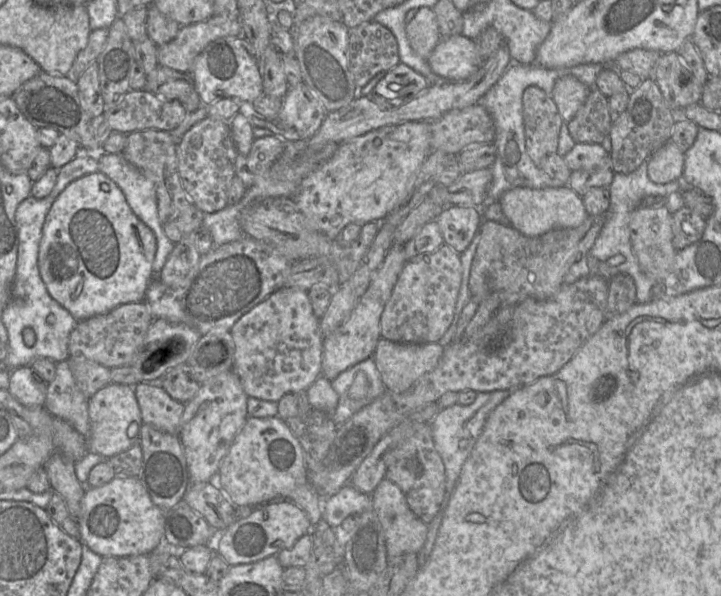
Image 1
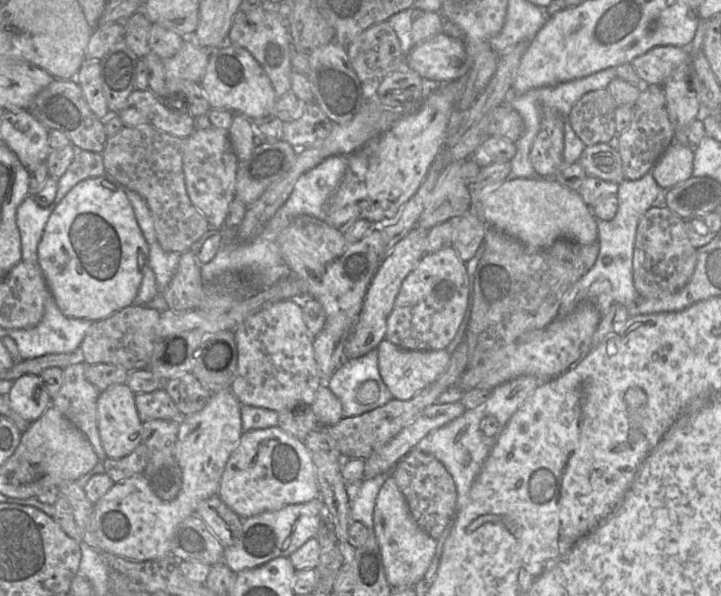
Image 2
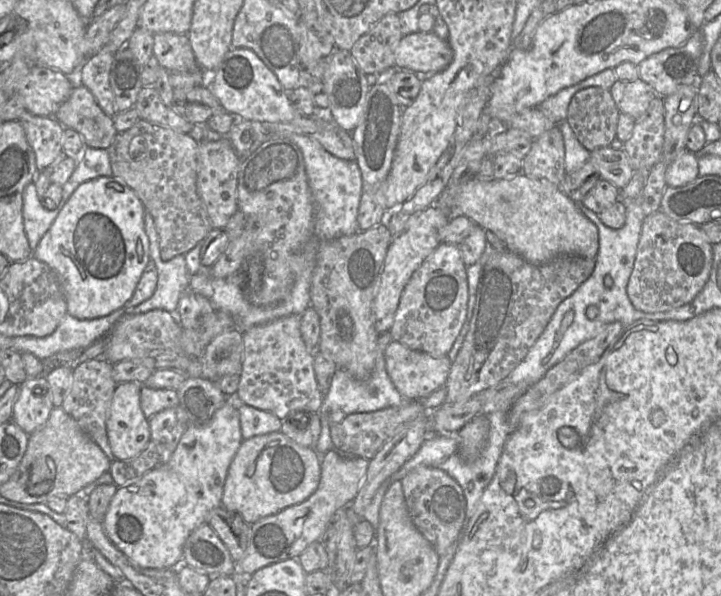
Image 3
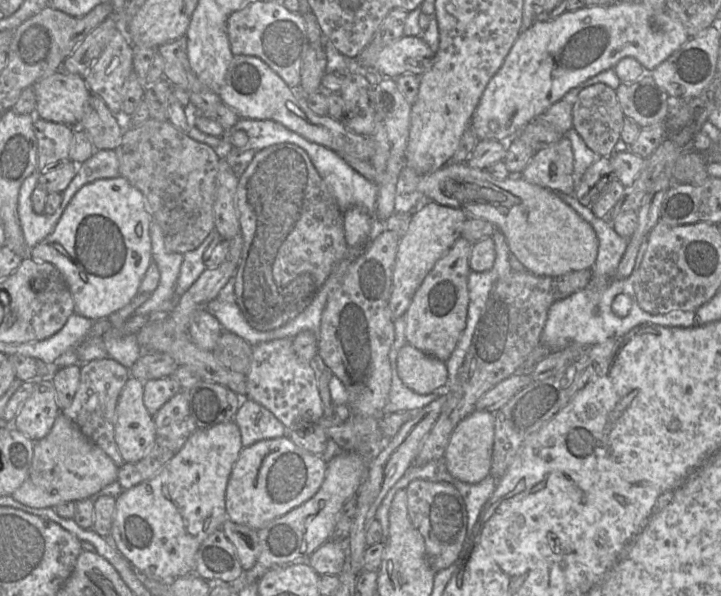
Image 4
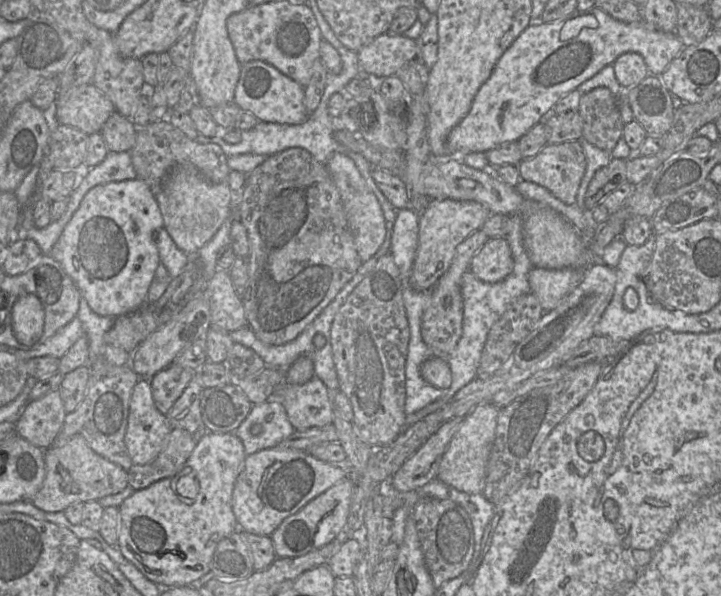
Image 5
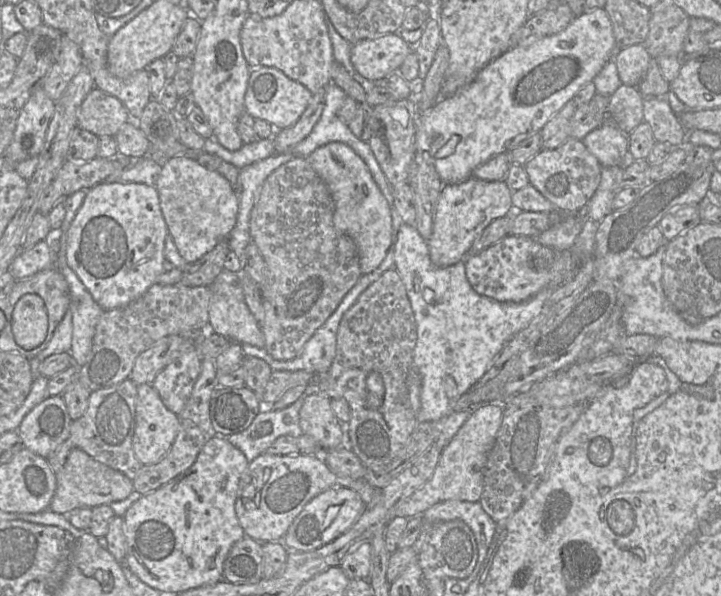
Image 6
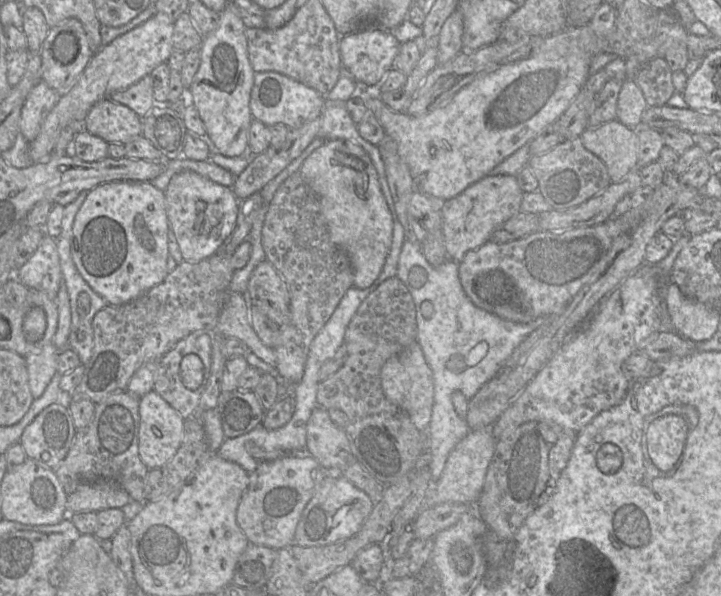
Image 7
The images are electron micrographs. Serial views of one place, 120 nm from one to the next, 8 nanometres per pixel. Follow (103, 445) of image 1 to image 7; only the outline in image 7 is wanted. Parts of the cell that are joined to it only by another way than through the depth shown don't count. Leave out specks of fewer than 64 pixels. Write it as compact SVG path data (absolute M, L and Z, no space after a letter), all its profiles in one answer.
M155 390L139 399L139 416L138 449L140 458L149 470L159 468L171 460L181 446L185 419Z

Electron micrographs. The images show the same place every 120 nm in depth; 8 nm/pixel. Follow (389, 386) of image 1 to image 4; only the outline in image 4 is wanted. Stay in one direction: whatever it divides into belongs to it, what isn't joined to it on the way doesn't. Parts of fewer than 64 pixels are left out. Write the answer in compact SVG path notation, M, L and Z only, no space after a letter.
M405 344L397 356L397 373L403 384L421 395L447 387L446 362Z

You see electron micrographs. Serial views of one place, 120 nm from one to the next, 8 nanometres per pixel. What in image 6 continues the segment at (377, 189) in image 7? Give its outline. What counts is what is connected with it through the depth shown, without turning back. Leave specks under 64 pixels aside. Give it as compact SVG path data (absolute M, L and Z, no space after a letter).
M330 142L305 158L327 185L334 203L333 224L356 244L361 274L374 271L390 247L392 219L390 208L365 162L346 144Z

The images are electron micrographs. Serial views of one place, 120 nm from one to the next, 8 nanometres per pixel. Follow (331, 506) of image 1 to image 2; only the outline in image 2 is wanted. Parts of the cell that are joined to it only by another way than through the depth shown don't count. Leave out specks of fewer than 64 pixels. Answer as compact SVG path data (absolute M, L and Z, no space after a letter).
M388 471L370 479L363 479L359 483L359 490L356 497L349 500L352 521L359 521L368 529L373 530L376 498L382 484L390 476L391 471Z

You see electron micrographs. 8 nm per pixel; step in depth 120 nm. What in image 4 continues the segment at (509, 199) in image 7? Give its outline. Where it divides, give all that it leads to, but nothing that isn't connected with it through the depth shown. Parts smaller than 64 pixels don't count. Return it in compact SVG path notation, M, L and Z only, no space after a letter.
M430 201L411 215L407 230L401 235L396 253L389 307L393 319L403 316L413 296L435 263L461 237L467 216L460 210Z

